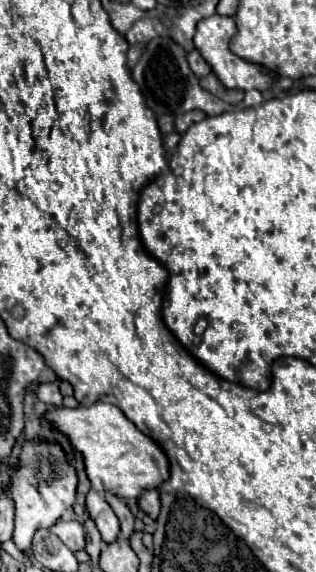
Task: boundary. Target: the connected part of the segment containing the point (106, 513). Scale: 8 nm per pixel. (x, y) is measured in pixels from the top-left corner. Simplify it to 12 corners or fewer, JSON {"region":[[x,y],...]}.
{"region":[[87,493],[87,513],[105,543],[119,537],[119,521],[105,497]]}

